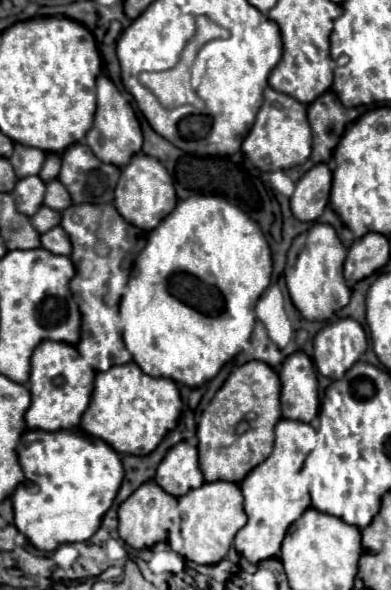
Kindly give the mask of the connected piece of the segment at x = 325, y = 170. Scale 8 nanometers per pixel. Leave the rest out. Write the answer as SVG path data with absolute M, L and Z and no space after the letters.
M317 163L295 185L291 211L299 221L315 221L329 203L333 175L325 163Z

